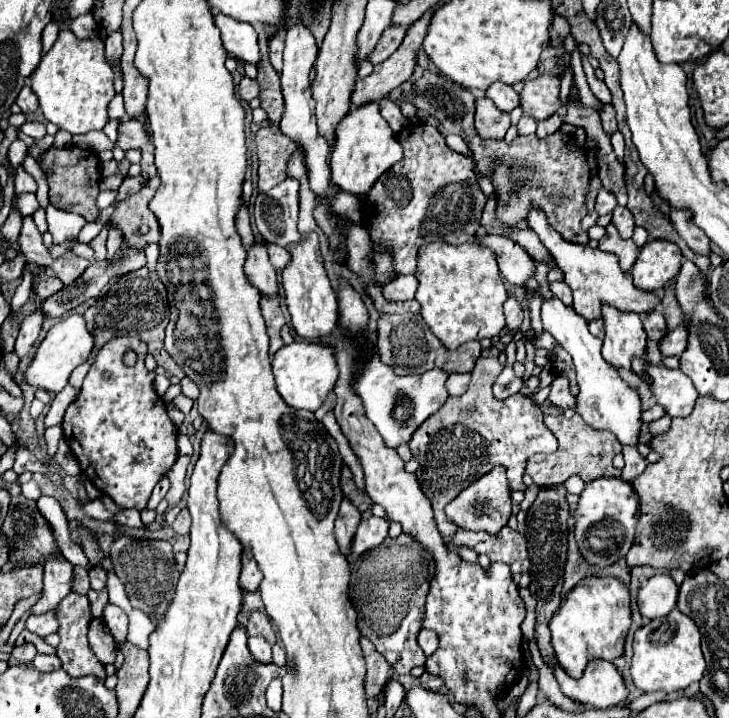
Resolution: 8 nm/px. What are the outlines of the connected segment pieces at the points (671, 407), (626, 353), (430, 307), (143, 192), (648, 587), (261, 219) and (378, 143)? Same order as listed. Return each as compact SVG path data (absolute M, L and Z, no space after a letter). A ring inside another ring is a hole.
M633 360L633 370L637 374L649 372L653 384L651 390L659 402L659 406L671 416L671 418L687 418L691 414L691 408L697 400L697 390L681 370L669 370L665 366L651 366L643 364L639 360Z
M603 306L603 320L607 334L603 340L603 358L615 370L631 370L631 358L647 360L647 334L639 314L625 314L611 306Z
M433 242L419 252L419 266L415 270L415 276L419 280L415 300L421 304L421 316L431 328L431 332L447 346L447 350L457 350L463 342L469 340L495 338L505 328L503 302L507 300L507 290L495 262L495 254L491 254L491 250L475 246L473 242L461 246Z
M159 176L151 178L137 194L119 202L115 214L109 218L109 222L117 224L123 230L125 242L129 246L143 250L145 244L159 240L159 222L147 206L149 200L155 196L157 188L159 188Z
M669 574L651 576L647 584L639 588L639 596L637 596L639 612L647 618L663 618L675 608L677 594L679 588Z
M285 178L267 194L259 194L253 210L255 224L265 240L275 242L283 248L299 240L299 182L293 178Z
M369 102L367 106L359 106L351 110L335 130L335 144L331 152L331 178L333 182L355 196L363 196L375 180L389 170L395 162L403 158L403 150L389 128L387 120L381 116L381 108L377 102Z

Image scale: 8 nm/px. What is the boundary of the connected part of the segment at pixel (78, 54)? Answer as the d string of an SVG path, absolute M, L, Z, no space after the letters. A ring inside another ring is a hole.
M69 28L59 32L53 48L41 58L31 74L31 88L39 98L39 108L47 122L71 134L103 130L107 124L107 104L115 94L113 70L105 60L103 42L99 38L79 40Z

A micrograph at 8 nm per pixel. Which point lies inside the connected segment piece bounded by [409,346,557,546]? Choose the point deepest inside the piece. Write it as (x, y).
(467, 436)

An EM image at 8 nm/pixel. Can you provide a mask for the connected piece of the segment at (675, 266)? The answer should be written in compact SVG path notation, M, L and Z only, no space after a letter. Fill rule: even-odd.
M649 240L641 250L631 268L633 282L641 290L663 288L679 272L683 254L675 242Z

